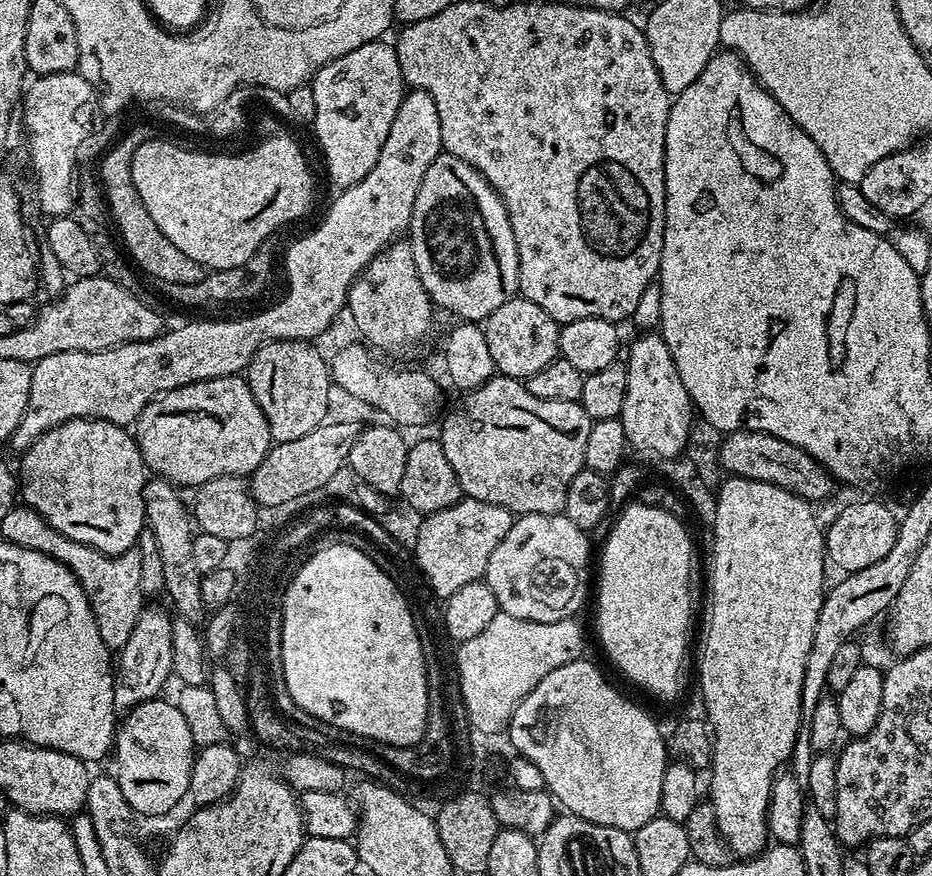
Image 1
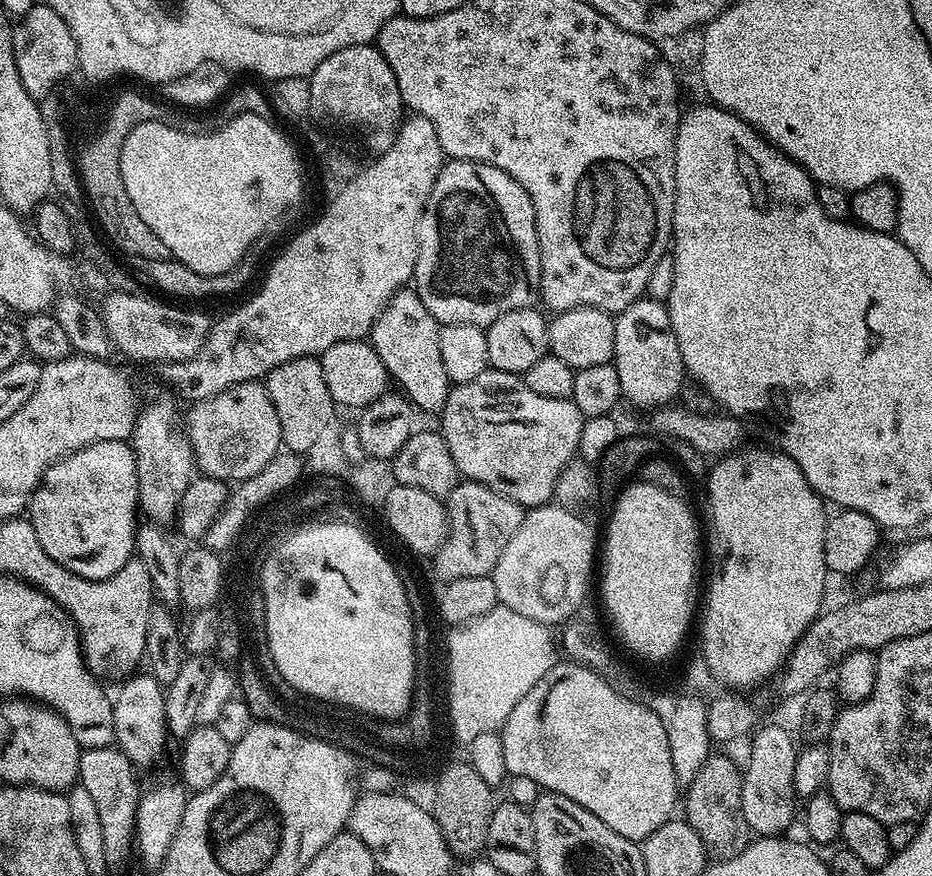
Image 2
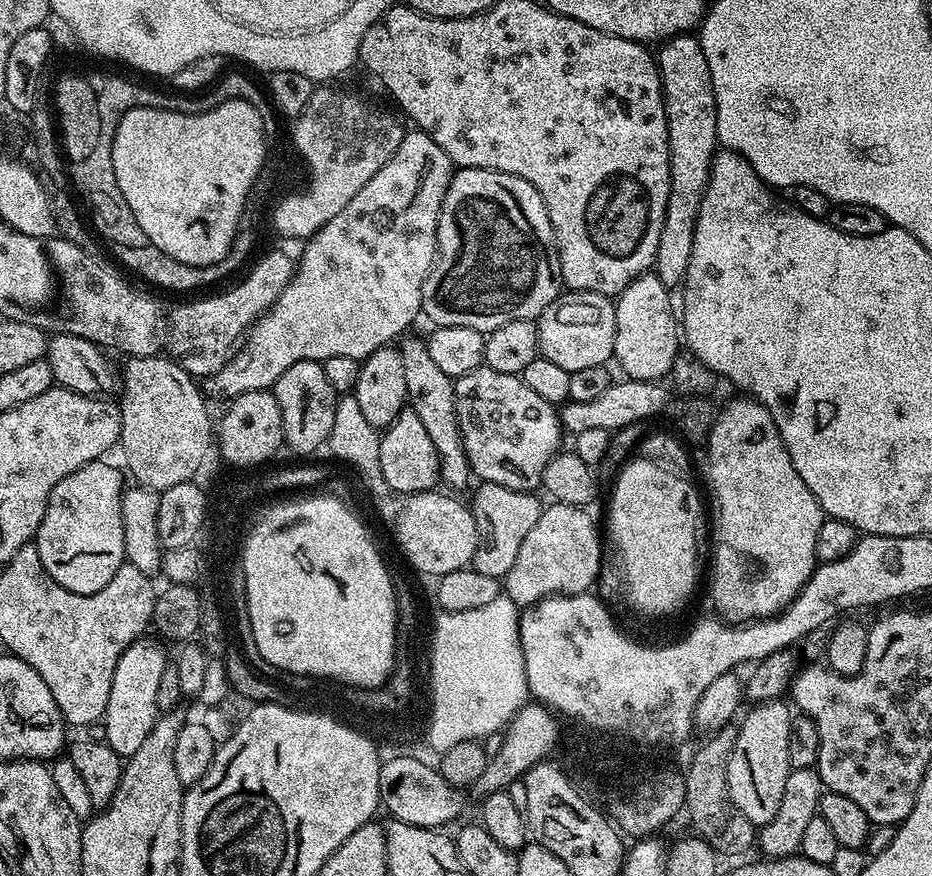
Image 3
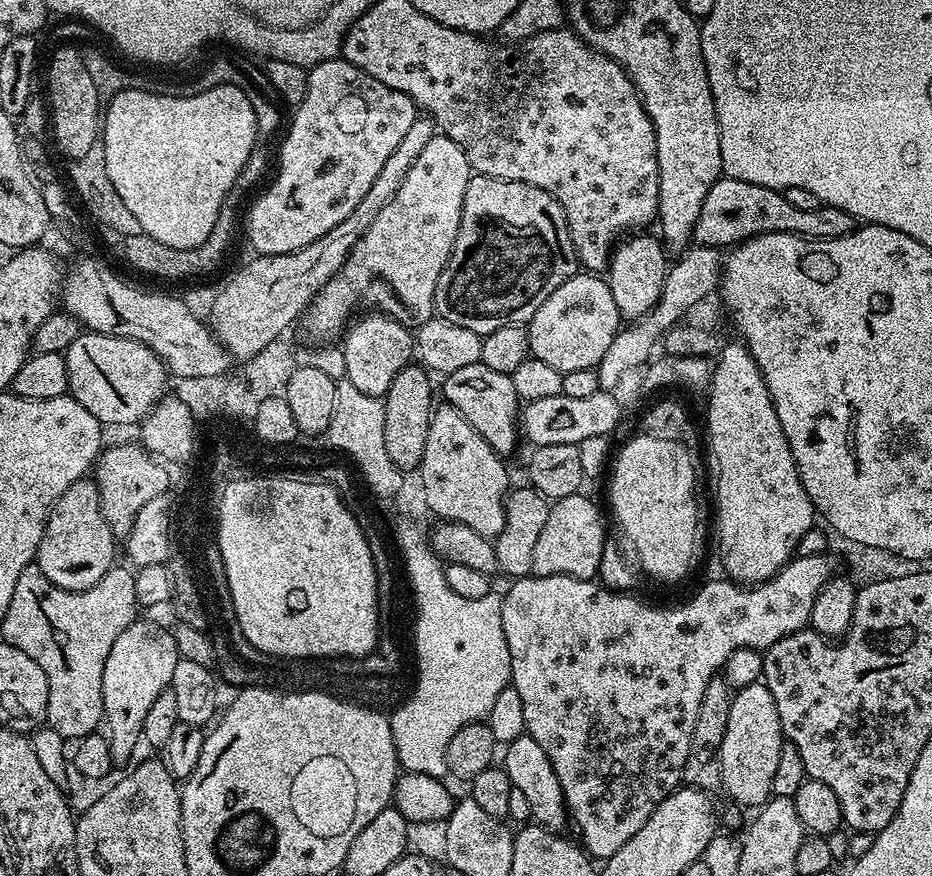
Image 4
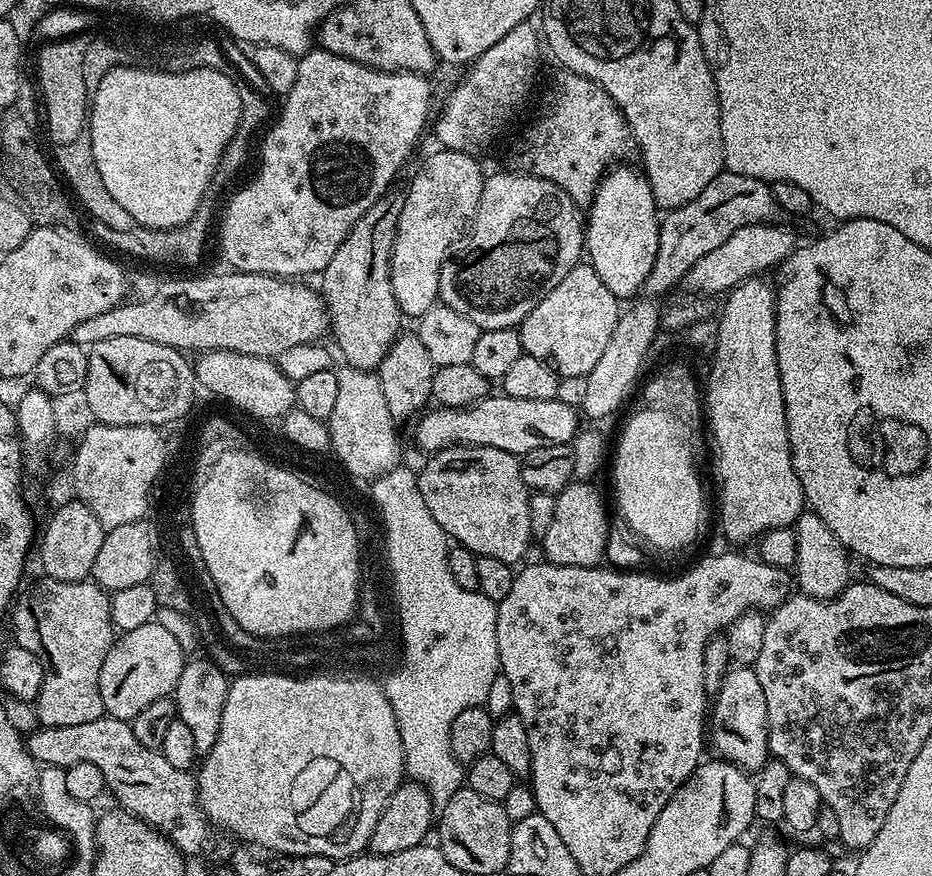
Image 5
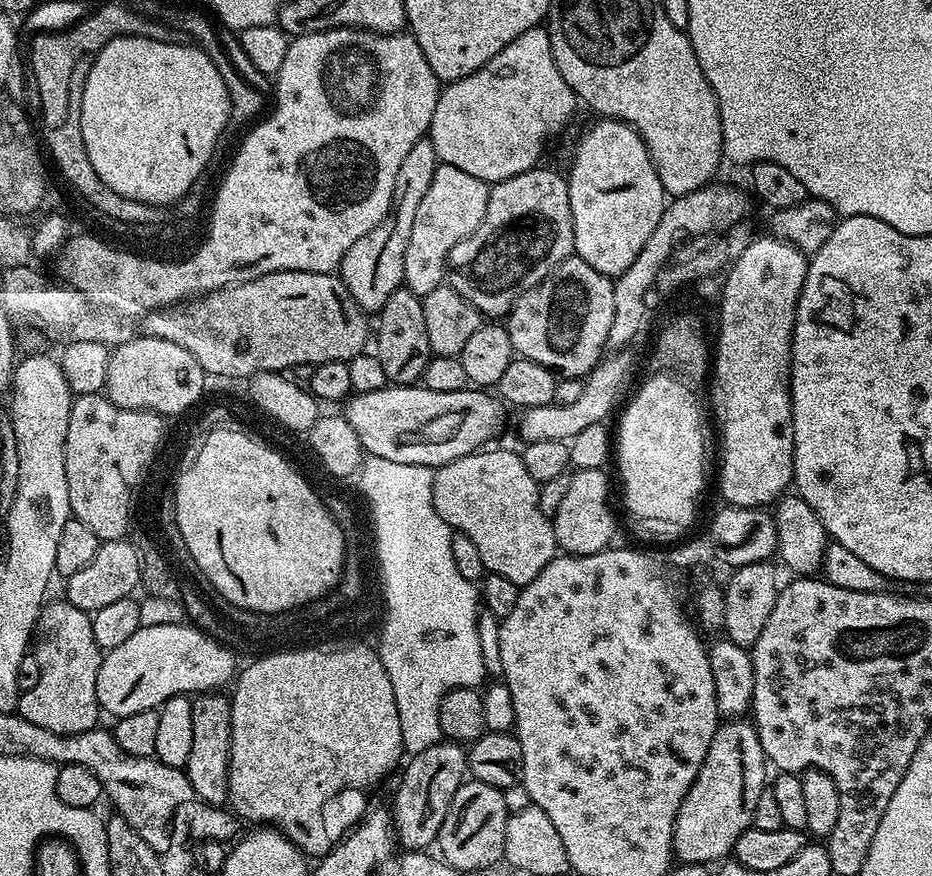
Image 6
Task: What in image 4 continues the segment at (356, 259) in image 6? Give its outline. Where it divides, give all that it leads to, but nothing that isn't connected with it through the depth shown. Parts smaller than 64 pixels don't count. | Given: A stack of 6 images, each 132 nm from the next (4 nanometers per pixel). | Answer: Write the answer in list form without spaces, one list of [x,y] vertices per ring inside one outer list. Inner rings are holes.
[[[364,314],[359,318],[353,319],[349,323],[346,331],[343,333],[342,349],[345,356],[345,374],[343,379],[352,382],[356,389],[362,390],[363,394],[383,398],[390,390],[390,382],[394,382],[394,378],[398,375],[398,370],[402,370],[405,366],[413,363],[414,360],[414,332],[413,329],[399,324],[398,321],[390,316],[383,314]]]

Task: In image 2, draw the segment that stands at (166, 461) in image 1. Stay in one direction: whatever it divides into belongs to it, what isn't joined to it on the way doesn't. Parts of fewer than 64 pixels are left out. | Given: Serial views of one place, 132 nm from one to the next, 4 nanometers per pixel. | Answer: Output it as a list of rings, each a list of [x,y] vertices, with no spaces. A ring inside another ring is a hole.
[[[251,380],[235,384],[222,390],[222,394],[214,394],[214,398],[195,401],[189,408],[192,409],[183,417],[182,428],[188,437],[188,444],[192,447],[192,458],[197,469],[205,476],[225,482],[249,480],[281,451],[278,410],[274,410],[274,402],[270,402],[268,389],[261,381]]]

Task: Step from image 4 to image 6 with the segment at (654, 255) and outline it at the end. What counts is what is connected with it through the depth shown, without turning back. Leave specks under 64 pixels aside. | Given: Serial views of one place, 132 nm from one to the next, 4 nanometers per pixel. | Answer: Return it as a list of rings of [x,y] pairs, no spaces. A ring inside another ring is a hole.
[[[600,118],[585,134],[572,156],[572,169],[566,172],[570,194],[570,214],[574,230],[574,252],[598,274],[621,276],[642,254],[646,238],[666,207],[666,193],[644,139],[626,122]]]

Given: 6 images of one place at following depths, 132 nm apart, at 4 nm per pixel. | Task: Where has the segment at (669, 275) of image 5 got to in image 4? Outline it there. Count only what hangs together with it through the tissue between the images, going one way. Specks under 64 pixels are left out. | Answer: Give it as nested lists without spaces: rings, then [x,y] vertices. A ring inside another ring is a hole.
[[[724,176],[710,186],[710,194],[706,194],[706,202],[702,202],[702,210],[698,213],[692,239],[705,248],[724,250],[767,232],[807,236],[810,240],[833,240],[848,236],[857,227],[856,217],[846,214],[846,210],[827,206],[818,210],[797,210],[791,202],[786,202],[783,191]]]

